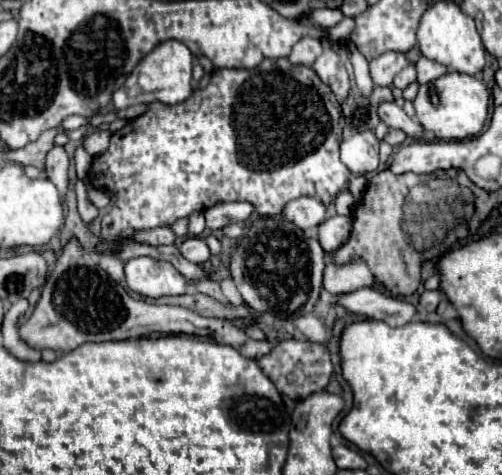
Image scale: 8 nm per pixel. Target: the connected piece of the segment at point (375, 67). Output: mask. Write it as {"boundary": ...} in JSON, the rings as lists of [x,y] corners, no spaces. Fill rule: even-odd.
{"boundary":[[[392,50],[392,52],[386,52],[386,54],[370,60],[370,74],[372,74],[374,84],[392,86],[394,76],[406,66],[410,66],[410,60],[406,58],[406,54]]]}

